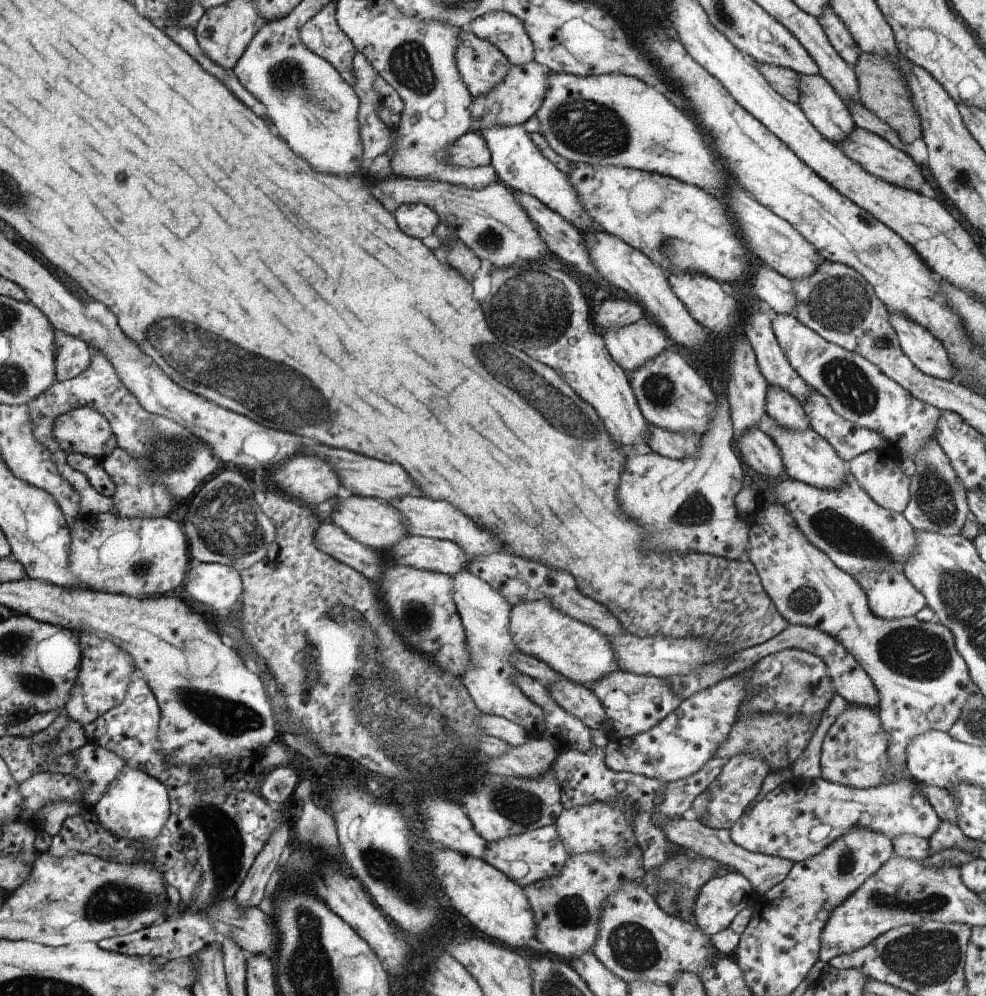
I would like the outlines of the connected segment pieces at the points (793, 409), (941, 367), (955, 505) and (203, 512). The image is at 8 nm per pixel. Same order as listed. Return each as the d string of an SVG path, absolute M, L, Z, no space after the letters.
M769 385L765 412L779 425L794 430L806 430L809 426L802 403L787 390Z
M889 313L889 319L902 352L906 353L916 368L927 375L955 382L946 349L928 329L900 313Z
M930 439L917 453L913 461L918 469L909 476L911 499L902 513L914 530L929 530L943 535L960 535L969 506L967 490L958 478L952 463L937 439Z
M224 470L202 485L194 498L187 502L190 504L184 516L184 526L196 562L220 563L239 572L258 561L268 562L270 550L274 550L277 528L262 510L258 494L254 494L254 482L250 482L246 474Z

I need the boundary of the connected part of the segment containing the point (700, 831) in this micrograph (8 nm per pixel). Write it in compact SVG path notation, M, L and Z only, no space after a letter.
M651 814L652 821L656 821L659 827L664 829L668 840L674 842L680 849L690 851L705 859L712 859L722 866L724 870L737 871L742 873L759 893L765 893L779 882L782 882L794 862L777 856L765 855L764 853L753 853L739 844L736 844L730 836L729 829L711 829L703 824L702 821L695 819L688 821L682 819L662 819L658 814Z

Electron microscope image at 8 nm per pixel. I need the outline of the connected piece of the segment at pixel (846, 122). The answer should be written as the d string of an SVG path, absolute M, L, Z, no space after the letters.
M820 73L797 74L800 80L797 104L802 112L825 139L843 143L856 128L843 98Z

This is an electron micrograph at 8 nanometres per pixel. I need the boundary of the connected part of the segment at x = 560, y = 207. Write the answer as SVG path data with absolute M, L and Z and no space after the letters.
M496 125L479 132L488 143L492 152L491 165L497 172L498 180L511 190L522 191L541 199L547 207L551 207L562 215L564 219L573 223L581 232L598 231L600 226L593 220L592 216L582 206L580 195L577 194L572 180L561 170L558 170L550 159L542 155L534 145L528 131L523 125Z

